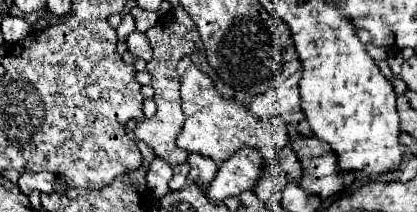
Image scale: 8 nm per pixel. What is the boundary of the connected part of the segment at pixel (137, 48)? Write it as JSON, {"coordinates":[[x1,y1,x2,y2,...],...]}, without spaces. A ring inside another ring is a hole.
{"coordinates":[[132,32,126,40,128,44,128,52,134,56,134,58,142,58,142,60,150,60,152,58,152,46,150,42,146,40,146,36,142,32]]}

